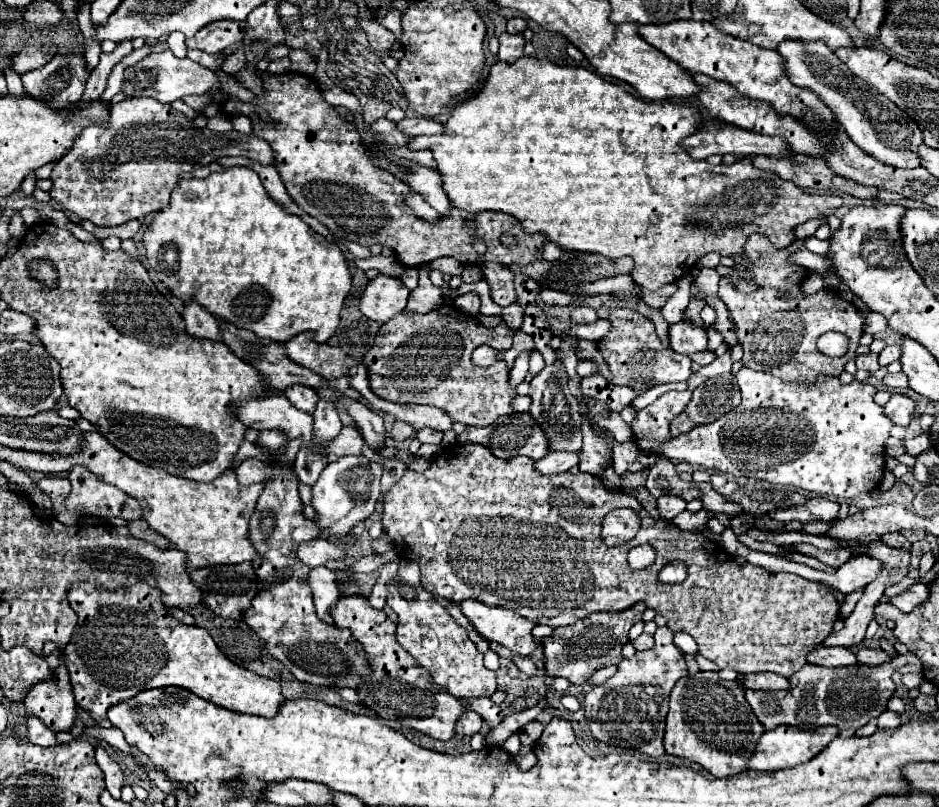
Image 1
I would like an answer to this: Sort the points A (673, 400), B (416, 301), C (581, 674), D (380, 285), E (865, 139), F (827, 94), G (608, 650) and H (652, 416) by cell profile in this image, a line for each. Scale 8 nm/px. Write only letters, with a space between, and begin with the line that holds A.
A H
B
C G
D
E F

